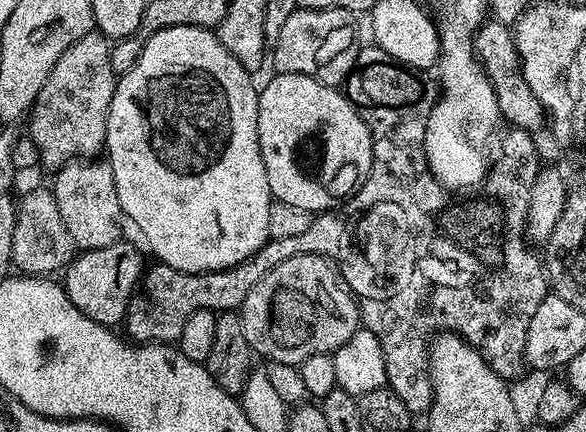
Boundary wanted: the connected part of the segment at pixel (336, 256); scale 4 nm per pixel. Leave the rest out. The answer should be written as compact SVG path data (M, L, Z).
M367 45L360 46L359 55L355 59L355 68L347 75L345 94L347 100L354 105L359 116L363 118L365 125L369 129L373 157L371 158L370 173L359 185L355 194L350 196L341 206L316 214L311 220L309 229L305 229L305 233L301 233L297 237L270 238L261 250L253 253L251 259L246 259L244 263L238 263L229 269L185 273L184 271L173 269L164 263L158 261L152 262L152 267L150 264L144 270L139 281L139 286L136 287L130 301L127 302L127 314L125 316L125 328L127 327L127 332L125 332L126 338L136 345L140 343L174 344L181 337L181 329L185 329L185 321L193 313L208 309L218 309L220 312L225 312L242 308L245 297L249 297L249 289L253 285L257 285L257 281L261 281L261 277L265 277L265 273L269 273L269 269L281 265L281 261L285 261L294 255L321 255L337 264L338 274L341 276L344 284L350 287L352 295L359 300L359 314L362 326L366 330L373 332L377 337L377 341L381 341L381 353L385 353L387 387L403 402L405 409L410 411L412 416L422 416L431 407L432 389L430 369L428 367L428 350L436 333L455 332L456 335L467 340L483 355L485 362L492 367L496 374L506 381L514 381L523 375L525 371L529 325L533 321L533 313L537 313L537 305L541 305L541 301L547 298L549 294L547 268L544 260L541 258L540 252L538 255L533 248L527 247L531 245L529 245L529 240L526 236L529 197L541 170L539 147L535 144L536 136L530 131L522 131L520 127L511 127L508 130L508 135L505 136L506 134L504 134L502 136L502 139L504 138L503 159L497 160L496 163L494 160L493 166L488 170L487 178L481 184L481 190L475 193L480 193L480 195L475 195L472 199L463 199L458 203L457 200L451 199L455 198L452 192L436 181L435 174L429 169L427 158L425 157L423 142L425 141L425 129L427 128L427 114L433 109L437 98L437 83L434 78L426 79L423 75L426 74L422 70L407 67L401 61L389 57L389 53L385 53L385 49L374 45L368 45L368 47Z

